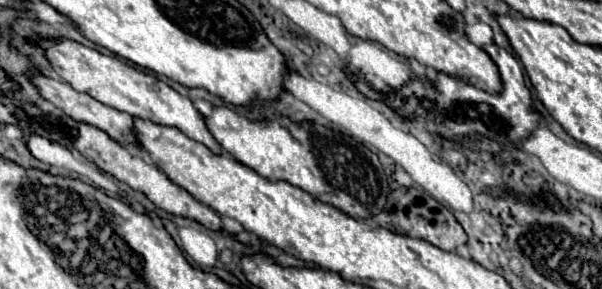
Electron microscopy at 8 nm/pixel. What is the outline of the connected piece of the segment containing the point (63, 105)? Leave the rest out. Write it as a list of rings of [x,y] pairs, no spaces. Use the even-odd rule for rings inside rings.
[[[32,73],[32,75],[30,75],[30,83],[38,89],[38,93],[40,93],[46,101],[54,103],[58,109],[62,109],[62,111],[64,111],[66,115],[70,115],[72,119],[82,121],[82,123],[90,123],[90,125],[94,125],[94,127],[106,131],[106,133],[108,133],[112,139],[116,139],[116,141],[122,139],[122,141],[126,141],[126,143],[136,145],[136,137],[134,137],[134,133],[132,133],[132,117],[130,117],[128,113],[116,111],[116,109],[112,109],[112,107],[108,107],[108,105],[102,105],[100,101],[92,99],[90,95],[78,93],[76,89],[72,89],[72,85],[62,83],[62,81],[56,81],[56,79],[46,77],[46,75],[42,75],[42,73]]]

